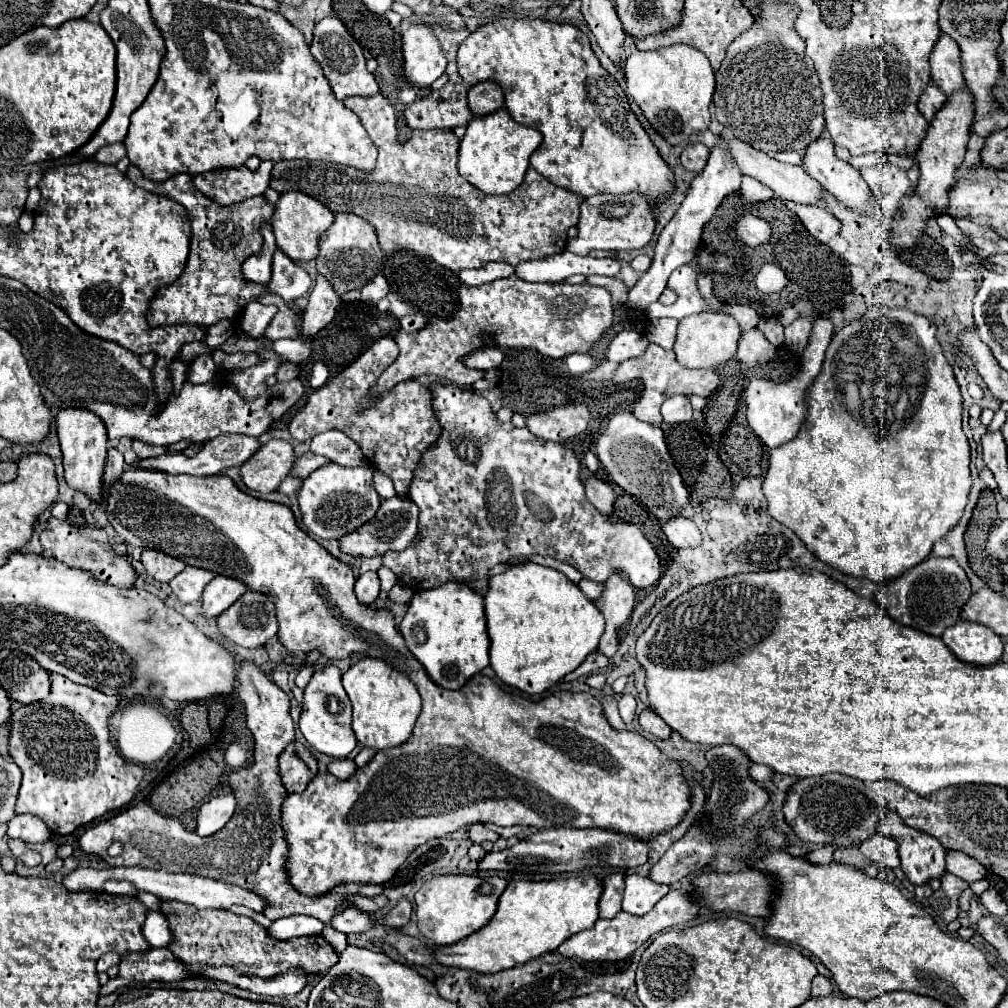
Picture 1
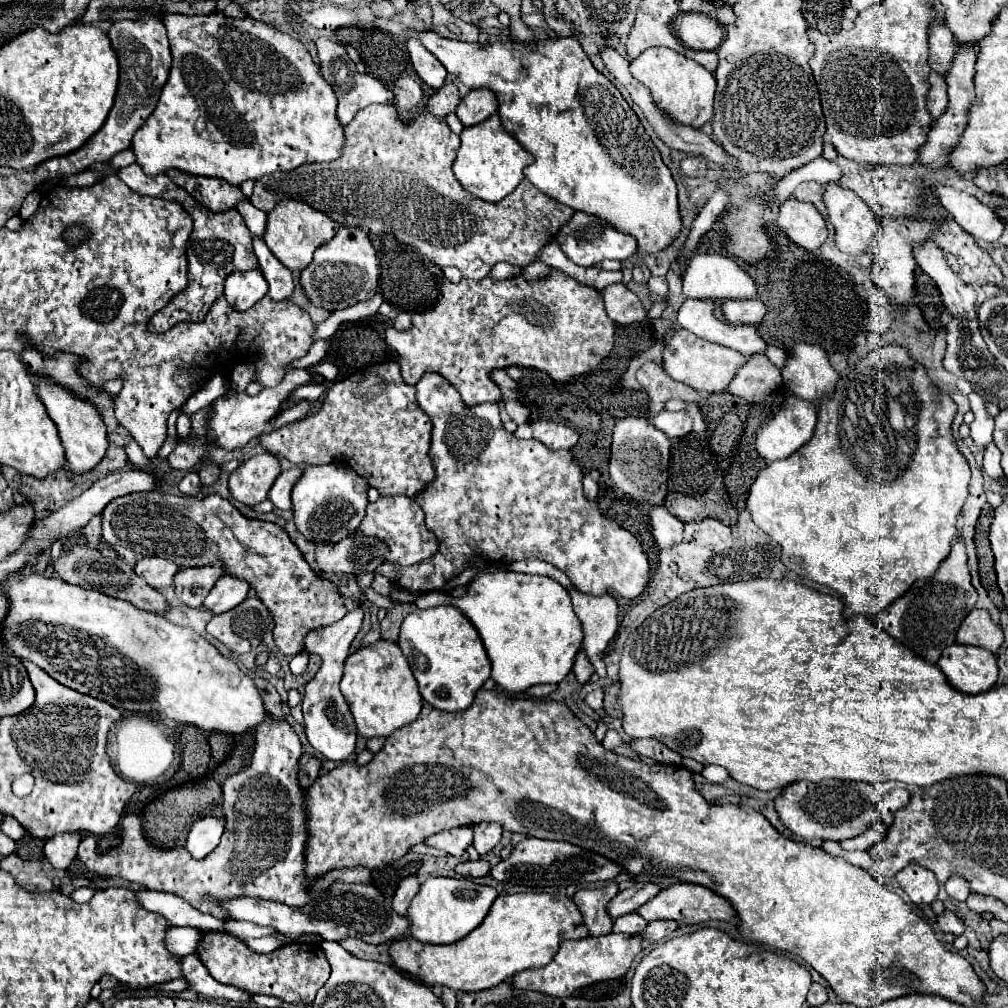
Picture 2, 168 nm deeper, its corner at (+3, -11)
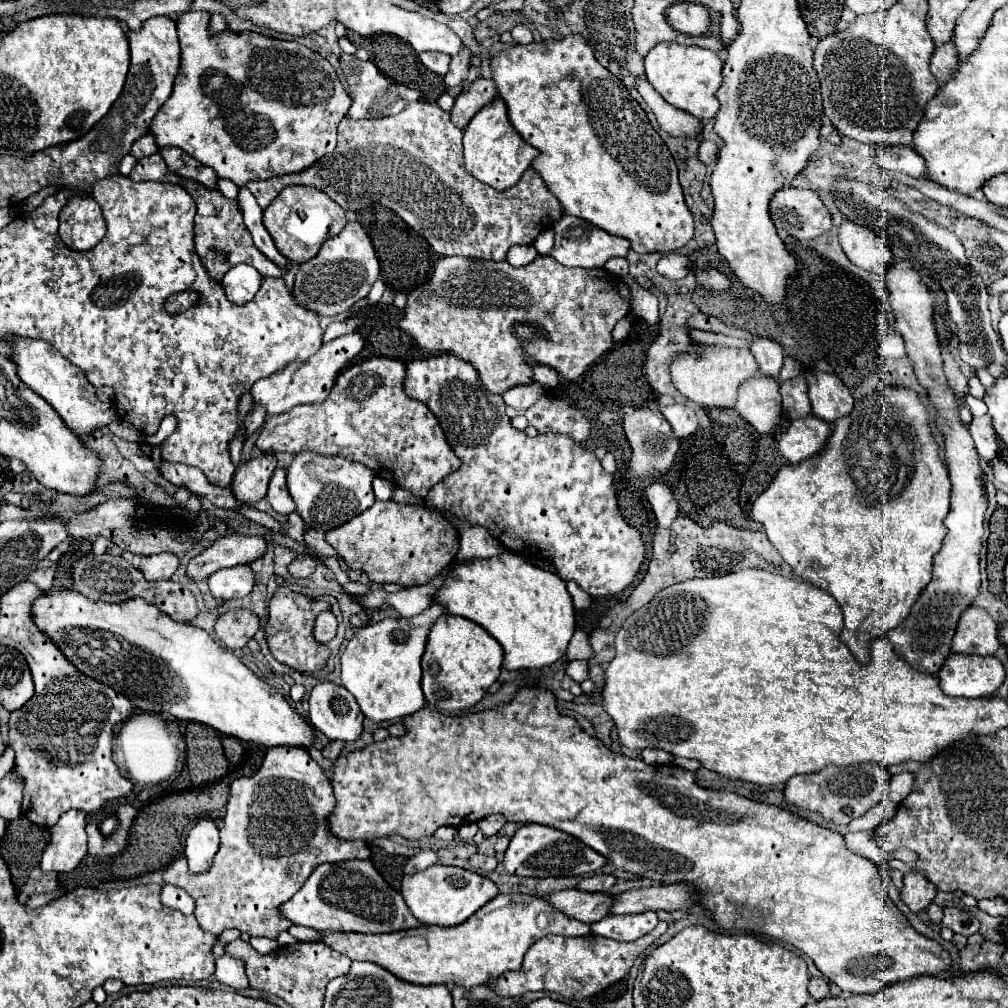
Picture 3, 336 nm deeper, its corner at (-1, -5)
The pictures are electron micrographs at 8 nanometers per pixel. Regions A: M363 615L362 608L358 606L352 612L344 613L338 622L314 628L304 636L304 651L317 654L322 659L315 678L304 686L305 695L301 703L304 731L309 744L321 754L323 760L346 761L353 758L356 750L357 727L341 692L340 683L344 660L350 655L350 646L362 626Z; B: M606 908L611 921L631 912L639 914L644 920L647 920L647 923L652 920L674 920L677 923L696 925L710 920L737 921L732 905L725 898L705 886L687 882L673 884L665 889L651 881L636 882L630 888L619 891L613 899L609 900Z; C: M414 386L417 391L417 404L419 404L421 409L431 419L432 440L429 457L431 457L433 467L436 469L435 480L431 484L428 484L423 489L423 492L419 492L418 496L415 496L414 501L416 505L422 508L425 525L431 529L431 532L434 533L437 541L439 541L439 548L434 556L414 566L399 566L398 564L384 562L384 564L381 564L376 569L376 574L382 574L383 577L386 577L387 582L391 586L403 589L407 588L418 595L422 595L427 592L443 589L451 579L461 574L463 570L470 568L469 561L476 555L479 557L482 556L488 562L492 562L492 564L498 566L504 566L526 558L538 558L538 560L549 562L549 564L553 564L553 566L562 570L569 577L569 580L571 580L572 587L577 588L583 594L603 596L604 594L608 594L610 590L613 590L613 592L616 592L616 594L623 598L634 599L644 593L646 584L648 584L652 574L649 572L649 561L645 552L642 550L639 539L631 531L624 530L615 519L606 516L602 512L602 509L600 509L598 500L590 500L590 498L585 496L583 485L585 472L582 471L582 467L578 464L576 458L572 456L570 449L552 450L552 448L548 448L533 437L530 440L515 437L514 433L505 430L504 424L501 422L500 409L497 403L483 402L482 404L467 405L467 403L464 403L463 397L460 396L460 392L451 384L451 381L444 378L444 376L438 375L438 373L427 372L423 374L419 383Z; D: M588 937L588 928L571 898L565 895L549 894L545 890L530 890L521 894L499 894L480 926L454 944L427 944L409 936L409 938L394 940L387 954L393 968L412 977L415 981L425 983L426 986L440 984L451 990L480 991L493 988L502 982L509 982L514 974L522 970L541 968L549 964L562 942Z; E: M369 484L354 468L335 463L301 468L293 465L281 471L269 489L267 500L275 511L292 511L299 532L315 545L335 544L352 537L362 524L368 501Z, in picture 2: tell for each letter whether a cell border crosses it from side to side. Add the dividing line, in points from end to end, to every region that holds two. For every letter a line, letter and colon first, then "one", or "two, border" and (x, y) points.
A: one
B: two, border (662, 889), (648, 900), (634, 911)
C: one
D: one
E: two, border (302, 468), (302, 473), (294, 482), (290, 491), (292, 510)

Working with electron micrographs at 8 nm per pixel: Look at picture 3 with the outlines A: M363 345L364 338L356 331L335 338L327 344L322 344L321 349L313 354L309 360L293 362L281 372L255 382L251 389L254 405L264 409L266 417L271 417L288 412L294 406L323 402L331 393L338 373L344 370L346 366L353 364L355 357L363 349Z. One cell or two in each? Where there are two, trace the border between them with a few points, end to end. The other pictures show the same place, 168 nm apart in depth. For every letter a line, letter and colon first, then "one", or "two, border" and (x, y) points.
A: one

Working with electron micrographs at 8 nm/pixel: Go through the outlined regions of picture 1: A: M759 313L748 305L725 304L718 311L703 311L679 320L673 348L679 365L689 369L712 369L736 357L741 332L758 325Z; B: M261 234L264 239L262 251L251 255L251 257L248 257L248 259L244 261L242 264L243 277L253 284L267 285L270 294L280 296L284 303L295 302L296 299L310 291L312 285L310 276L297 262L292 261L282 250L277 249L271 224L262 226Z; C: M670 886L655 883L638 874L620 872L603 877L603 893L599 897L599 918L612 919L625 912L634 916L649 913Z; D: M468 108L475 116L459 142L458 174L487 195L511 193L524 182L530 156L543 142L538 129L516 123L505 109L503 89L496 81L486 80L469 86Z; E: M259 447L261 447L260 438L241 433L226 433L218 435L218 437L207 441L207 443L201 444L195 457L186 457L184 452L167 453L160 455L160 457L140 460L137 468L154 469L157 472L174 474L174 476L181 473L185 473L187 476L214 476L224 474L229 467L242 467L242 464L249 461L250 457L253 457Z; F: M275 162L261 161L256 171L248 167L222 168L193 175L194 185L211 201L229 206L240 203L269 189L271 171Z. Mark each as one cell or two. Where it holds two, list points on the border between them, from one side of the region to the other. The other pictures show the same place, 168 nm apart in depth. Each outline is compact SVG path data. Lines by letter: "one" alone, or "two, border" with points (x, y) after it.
A: two, border (718, 311), (730, 314), (739, 325), (741, 331)
B: two, border (276, 248), (270, 260), (270, 278), (267, 284)
C: two, border (625, 875), (623, 897), (621, 900), (621, 909), (623, 911)
D: two, border (504, 108), (498, 108), (487, 114), (475, 116)
E: one
F: one

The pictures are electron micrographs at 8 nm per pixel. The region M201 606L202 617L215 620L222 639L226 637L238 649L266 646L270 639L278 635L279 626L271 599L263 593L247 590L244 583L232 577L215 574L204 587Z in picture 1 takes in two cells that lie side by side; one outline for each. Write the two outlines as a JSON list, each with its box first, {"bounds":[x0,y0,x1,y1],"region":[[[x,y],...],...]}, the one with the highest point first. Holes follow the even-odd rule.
[{"bounds":[202,574,246,620],"region":[[[215,574],[202,592],[202,617],[205,620],[216,620],[226,609],[234,605],[246,590],[244,583],[232,577]]]},{"bounds":[215,590,279,649],"region":[[[246,590],[215,621],[222,639],[226,637],[238,649],[266,646],[279,632],[271,599],[257,591]]]}]

